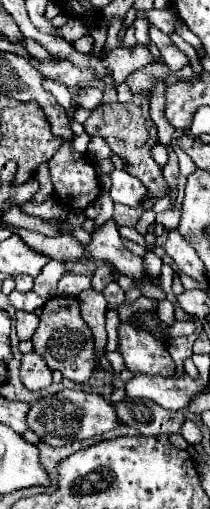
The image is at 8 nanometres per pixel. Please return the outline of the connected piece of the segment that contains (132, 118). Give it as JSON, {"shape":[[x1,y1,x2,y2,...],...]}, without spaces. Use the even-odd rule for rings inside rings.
{"shape":[[154,62,134,74,128,76,128,86,132,88,134,92,134,98,126,104,106,104,106,106,100,106,96,108,90,118,84,122,84,130,90,134,90,136,102,136,108,146,112,148,114,154,118,154,124,162,124,170,128,174,132,174,134,178,140,178,140,182,146,186,148,190,148,196,144,198,142,202,142,208,144,210,150,210,154,206,154,202,162,196,168,196,170,194,170,188,168,188,168,182,164,180,162,176,162,166,154,162,150,150,152,146,158,142,158,136,156,136,156,126,148,114,148,104,150,104,150,96,152,96,152,82,154,80,166,80,166,76,176,76,178,80,190,79,194,74,194,71,190,65,186,66,186,70,180,70,180,74,168,70,166,64,162,62],[148,92,148,94,146,94]]}

